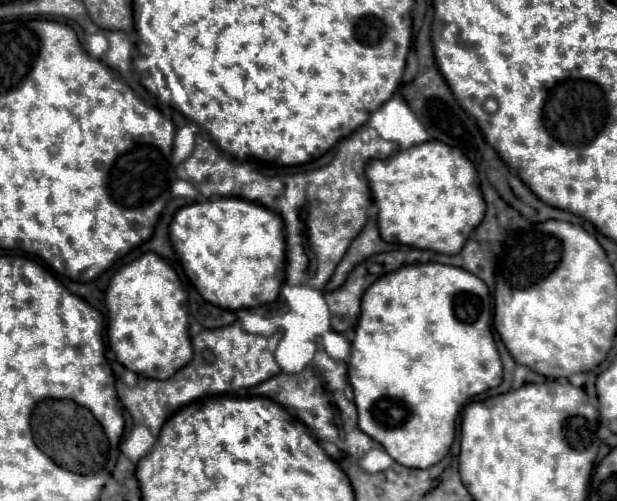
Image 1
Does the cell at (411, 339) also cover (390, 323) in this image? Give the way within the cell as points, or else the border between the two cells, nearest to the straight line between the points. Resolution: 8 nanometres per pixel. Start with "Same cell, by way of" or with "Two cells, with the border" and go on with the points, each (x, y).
Same cell, by way of (401, 327)

